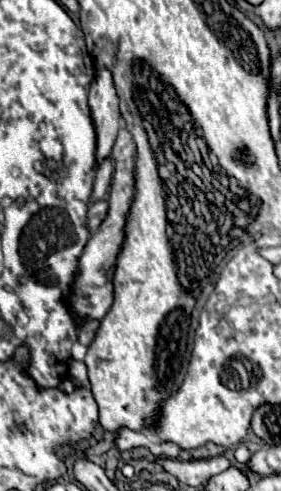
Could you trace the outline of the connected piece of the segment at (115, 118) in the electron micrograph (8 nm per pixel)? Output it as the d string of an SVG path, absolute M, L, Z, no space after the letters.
M99 70L93 84L91 84L91 92L89 92L89 110L91 110L91 118L93 118L93 124L95 124L95 134L97 134L97 164L95 168L99 168L99 164L111 156L111 148L115 144L115 138L117 138L117 132L121 128L119 124L119 98L117 98L117 92L115 92L115 86L113 86L113 80L111 80L111 74L107 70Z

